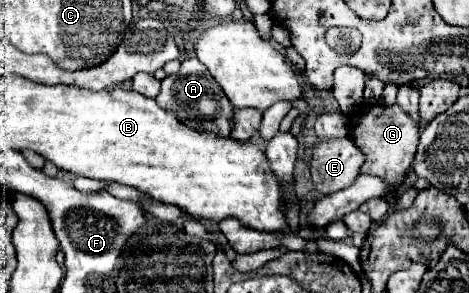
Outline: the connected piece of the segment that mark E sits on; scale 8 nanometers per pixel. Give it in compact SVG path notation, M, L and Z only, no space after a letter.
M352 138L320 142L310 162L312 182L320 194L332 194L340 188L348 188L360 174L362 164L364 154L356 148Z

